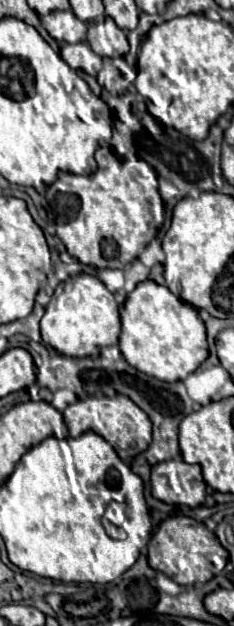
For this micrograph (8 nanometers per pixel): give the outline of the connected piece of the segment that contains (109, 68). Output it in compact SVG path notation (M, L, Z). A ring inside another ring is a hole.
M104 58L104 68L98 72L97 81L110 94L122 94L137 76L135 62L137 58ZM127 60L127 61L126 61ZM129 62L129 63L128 63Z

